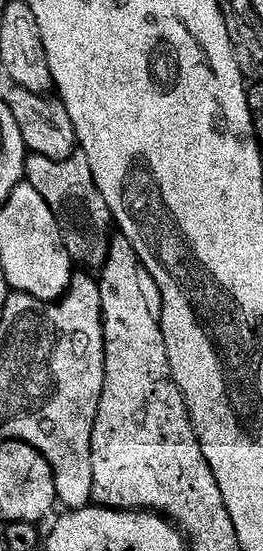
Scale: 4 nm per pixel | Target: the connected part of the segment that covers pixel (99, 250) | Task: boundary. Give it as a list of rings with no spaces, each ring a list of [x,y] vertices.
[[[79,151],[72,156],[56,160],[43,158],[43,154],[29,152],[25,157],[24,179],[39,194],[43,194],[43,202],[51,206],[57,216],[57,225],[61,228],[61,239],[70,257],[77,260],[78,265],[94,264],[100,266],[105,263],[109,241],[111,239],[111,217],[107,202],[103,202],[103,194],[99,194],[99,186],[95,186],[95,178],[91,174],[91,166],[87,166],[87,158]]]

